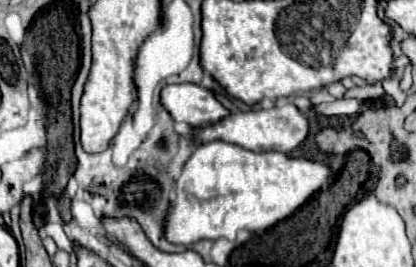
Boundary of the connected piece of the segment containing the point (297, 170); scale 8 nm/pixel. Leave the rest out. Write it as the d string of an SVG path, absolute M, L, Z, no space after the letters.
M225 141L201 143L183 165L181 177L177 179L177 201L175 205L171 205L165 235L171 243L191 245L199 239L219 237L233 241L239 231L265 231L297 211L311 195L315 195L331 179L331 175L333 171L325 163L289 157L281 151L255 153Z

